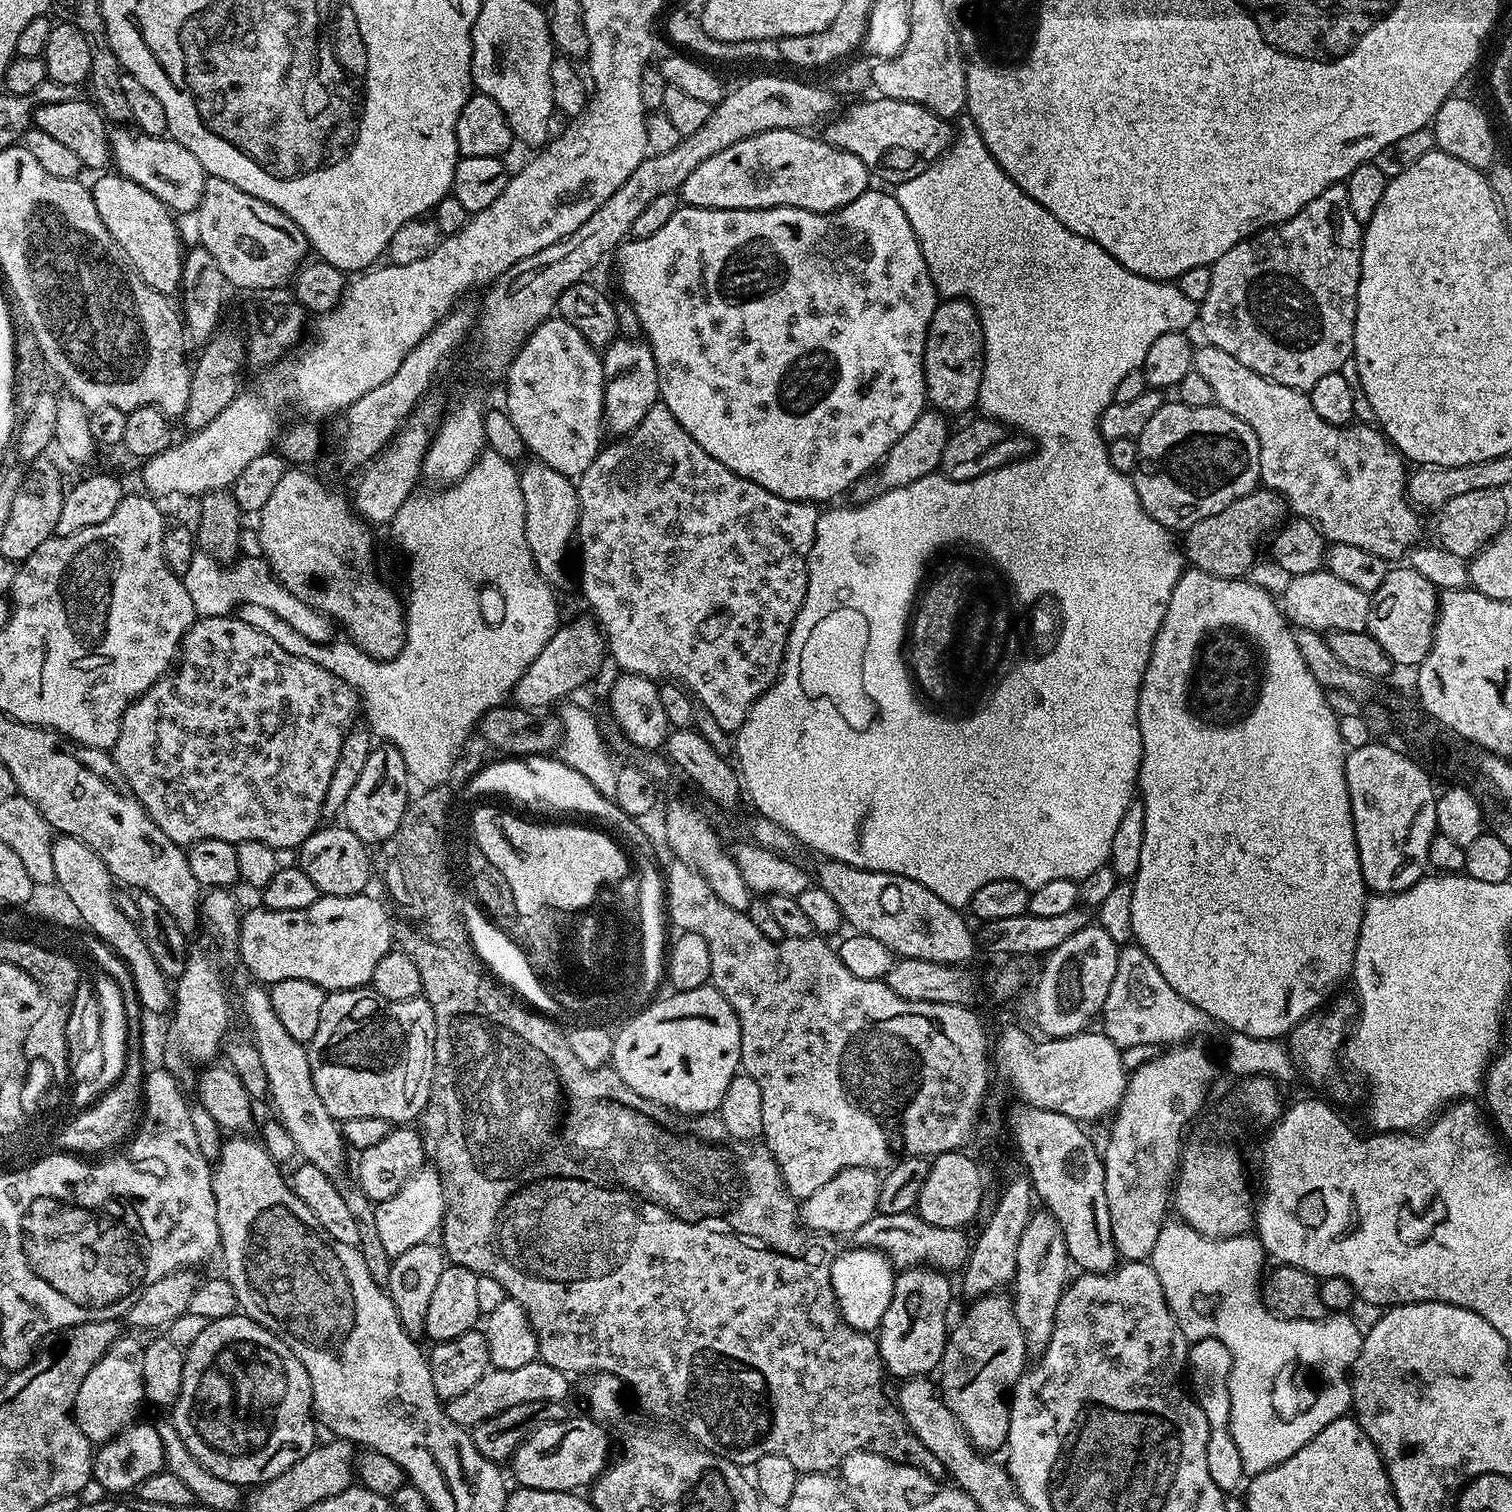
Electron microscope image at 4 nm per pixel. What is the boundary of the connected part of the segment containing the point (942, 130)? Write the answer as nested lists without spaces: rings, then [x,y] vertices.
[[[875,99],[852,104],[844,113],[841,111],[833,115],[823,125],[825,128],[822,139],[836,148],[862,158],[869,173],[873,177],[881,176],[888,186],[918,178],[925,166],[947,152],[954,139],[953,125],[914,102]]]

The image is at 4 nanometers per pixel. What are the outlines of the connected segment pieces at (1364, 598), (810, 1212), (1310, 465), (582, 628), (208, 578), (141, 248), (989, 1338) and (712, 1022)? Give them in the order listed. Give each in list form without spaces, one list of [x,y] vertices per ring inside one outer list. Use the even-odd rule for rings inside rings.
[[[1327,570],[1298,574],[1282,593],[1282,612],[1296,628],[1325,634],[1338,630],[1363,632],[1367,629],[1370,618],[1370,596],[1369,593],[1334,578],[1334,574]]]
[[[847,1168],[826,1186],[818,1186],[814,1194],[810,1194],[799,1205],[799,1223],[808,1230],[809,1233],[825,1232],[828,1236],[844,1236],[854,1234],[858,1226],[870,1222],[872,1217],[877,1215],[878,1194],[880,1193],[880,1176],[870,1168]]]
[[[1205,343],[1204,348],[1197,347],[1194,352],[1194,370],[1198,374],[1202,374],[1202,378],[1206,378],[1206,382],[1210,382],[1210,387],[1214,389],[1214,398],[1216,404],[1221,408],[1230,410],[1230,414],[1234,414],[1238,418],[1242,418],[1242,422],[1246,422],[1246,426],[1250,426],[1250,430],[1254,430],[1254,434],[1258,438],[1258,466],[1260,467],[1260,484],[1263,487],[1271,488],[1272,491],[1280,493],[1291,511],[1295,513],[1299,519],[1308,520],[1319,530],[1325,538],[1325,541],[1337,544],[1338,542],[1346,542],[1346,546],[1359,546],[1362,550],[1370,550],[1370,554],[1378,554],[1389,562],[1405,555],[1410,548],[1413,547],[1421,538],[1420,536],[1420,516],[1421,513],[1410,503],[1408,499],[1408,477],[1409,473],[1404,472],[1406,461],[1395,448],[1392,447],[1392,441],[1380,431],[1379,427],[1373,426],[1371,423],[1349,422],[1343,426],[1339,424],[1331,424],[1326,422],[1326,418],[1321,418],[1314,411],[1314,406],[1310,402],[1307,392],[1299,392],[1290,386],[1282,386],[1273,380],[1262,378],[1262,374],[1254,374],[1254,370],[1250,370],[1250,366],[1242,366],[1242,362],[1238,362],[1238,358],[1234,358],[1230,354],[1226,354],[1226,350],[1218,350],[1213,344]]]
[[[585,614],[585,616],[580,616],[577,620],[572,620],[567,624],[567,622],[561,623],[559,627],[557,627],[556,632],[550,638],[550,642],[546,642],[546,646],[542,646],[542,654],[538,654],[538,658],[534,658],[534,662],[530,662],[530,666],[525,670],[522,674],[522,678],[518,678],[518,682],[512,687],[512,694],[511,699],[514,701],[515,707],[517,708],[531,708],[533,710],[544,710],[547,709],[550,704],[554,703],[555,700],[563,701],[565,698],[563,696],[568,696],[571,692],[576,692],[579,690],[580,687],[583,686],[587,680],[592,680],[595,678],[596,675],[600,672],[600,667],[603,666],[605,660],[606,664],[606,641],[604,638],[603,632],[600,630],[600,625],[597,623],[595,619],[591,615]]]
[[[198,550],[181,580],[199,617],[226,616],[241,604],[250,604],[263,606],[277,614],[283,621],[289,622],[294,630],[316,644],[324,644],[335,635],[333,621],[286,590],[263,556],[243,555],[234,563],[226,565],[213,559],[207,552]]]
[[[100,174],[96,185],[90,191],[94,206],[98,206],[98,218],[106,222],[106,230],[114,238],[117,246],[124,251],[132,269],[143,278],[154,290],[172,294],[179,289],[184,265],[185,249],[180,248],[180,232],[176,229],[173,213],[150,190],[142,190],[138,182],[130,182],[125,176]]]
[[[993,1294],[973,1299],[960,1321],[951,1325],[948,1341],[944,1347],[944,1356],[938,1369],[938,1387],[940,1396],[946,1402],[950,1414],[958,1420],[964,1433],[975,1448],[985,1454],[992,1454],[995,1448],[1003,1449],[1008,1442],[1008,1410],[1010,1393],[1020,1381],[1020,1375],[1026,1371],[1024,1356],[1029,1355],[1024,1335],[1018,1326],[1018,1318],[1012,1309],[1012,1297],[1005,1294]]]
[[[705,986],[685,992],[673,991],[671,995],[665,1000],[649,1003],[620,1028],[625,1027],[620,1033],[615,1033],[611,1067],[634,1094],[642,1094],[642,1098],[663,1108],[690,1116],[715,1113],[722,1102],[722,1094],[726,1094],[726,1086],[730,1086],[740,1068],[738,1018],[717,988]]]

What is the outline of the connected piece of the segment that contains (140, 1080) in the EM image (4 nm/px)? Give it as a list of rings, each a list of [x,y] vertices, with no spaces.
[[[89,935],[83,951],[100,967],[99,971],[105,976],[114,978],[114,982],[118,982],[118,990],[122,990],[122,1006],[126,1010],[128,1023],[128,1053],[124,1059],[124,1069],[120,1077],[93,1104],[81,1107],[76,1112],[77,1116],[64,1124],[65,1135],[58,1142],[63,1149],[72,1154],[108,1154],[117,1146],[123,1145],[133,1135],[142,1115],[146,1063],[144,1064],[144,1040],[140,1037],[140,1023],[146,1019],[146,1013],[140,1004],[138,990],[134,990],[134,978],[130,975],[126,962],[122,962],[122,958],[113,948],[106,946],[96,936]]]

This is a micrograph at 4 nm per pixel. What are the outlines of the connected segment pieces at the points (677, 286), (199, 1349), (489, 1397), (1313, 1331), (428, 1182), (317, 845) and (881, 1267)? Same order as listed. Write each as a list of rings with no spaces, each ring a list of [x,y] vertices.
[[[866,191],[858,198],[854,198],[854,202],[842,206],[836,212],[811,212],[801,208],[693,208],[680,206],[670,218],[670,222],[666,222],[666,226],[662,226],[662,230],[657,230],[655,234],[649,236],[625,240],[616,249],[615,260],[616,276],[620,279],[621,290],[624,291],[621,292],[623,299],[628,301],[634,314],[638,314],[643,339],[652,347],[660,379],[660,400],[664,407],[670,410],[670,414],[674,414],[674,418],[678,418],[682,430],[686,430],[686,434],[690,434],[690,438],[694,438],[694,442],[698,442],[698,446],[702,446],[702,450],[706,450],[706,454],[710,454],[710,458],[718,458],[718,462],[722,462],[722,466],[734,470],[734,474],[738,474],[742,478],[762,486],[762,490],[770,490],[770,494],[778,494],[778,498],[821,502],[820,500],[832,500],[835,496],[842,495],[843,492],[845,495],[853,484],[869,475],[883,461],[894,446],[894,442],[898,442],[898,438],[902,438],[902,434],[906,434],[906,430],[910,430],[910,426],[914,426],[914,422],[918,422],[918,418],[926,410],[928,395],[924,377],[924,343],[930,326],[930,318],[934,318],[938,293],[930,278],[928,258],[922,254],[922,250],[918,246],[918,238],[914,234],[910,222],[906,222],[906,214],[902,214],[902,206],[898,206],[895,195],[891,191]]]
[[[233,1314],[226,1318],[209,1320],[202,1334],[195,1338],[194,1342],[186,1348],[184,1365],[182,1366],[182,1386],[178,1398],[170,1405],[171,1412],[170,1423],[172,1429],[176,1431],[178,1438],[182,1438],[186,1450],[190,1450],[190,1454],[194,1454],[196,1461],[206,1470],[210,1470],[210,1474],[215,1474],[217,1478],[241,1486],[259,1486],[265,1484],[267,1480],[278,1478],[278,1474],[290,1470],[290,1466],[294,1466],[294,1462],[298,1462],[298,1458],[310,1454],[310,1450],[318,1440],[318,1437],[316,1437],[318,1424],[314,1419],[312,1410],[312,1387],[302,1362],[298,1362],[298,1358],[294,1358],[291,1350],[275,1334],[243,1314]]]
[[[537,1358],[526,1362],[526,1366],[518,1366],[514,1370],[492,1368],[466,1390],[458,1398],[447,1401],[448,1416],[454,1422],[465,1426],[475,1426],[484,1420],[494,1418],[494,1414],[502,1414],[502,1410],[510,1410],[510,1406],[522,1406],[526,1402],[558,1402],[564,1404],[568,1396],[569,1373],[558,1370]]]
[[[1169,1219],[1154,1242],[1152,1268],[1162,1282],[1162,1294],[1174,1314],[1182,1334],[1190,1342],[1218,1338],[1232,1355],[1232,1393],[1230,1394],[1230,1434],[1242,1454],[1242,1466],[1249,1477],[1270,1470],[1286,1458],[1298,1454],[1304,1441],[1320,1432],[1352,1406],[1350,1373],[1364,1341],[1351,1315],[1328,1314],[1323,1320],[1288,1320],[1277,1316],[1264,1303],[1262,1277],[1266,1253],[1255,1235],[1227,1236],[1225,1240],[1198,1234],[1189,1224]]]
[[[423,1166],[396,1191],[389,1200],[375,1205],[378,1235],[382,1238],[386,1254],[395,1258],[406,1254],[410,1246],[418,1246],[429,1239],[432,1231],[439,1229],[444,1222],[444,1187],[436,1169]]]
[[[337,826],[316,829],[298,849],[298,867],[314,882],[314,886],[325,896],[358,896],[365,891],[372,876],[372,860],[368,857],[369,845],[364,844],[348,828]]]
[[[852,1246],[849,1252],[842,1253],[830,1264],[830,1275],[836,1305],[839,1306],[844,1321],[859,1332],[875,1333],[880,1327],[886,1306],[890,1306],[892,1288],[896,1284],[894,1268],[888,1257],[874,1248]]]

